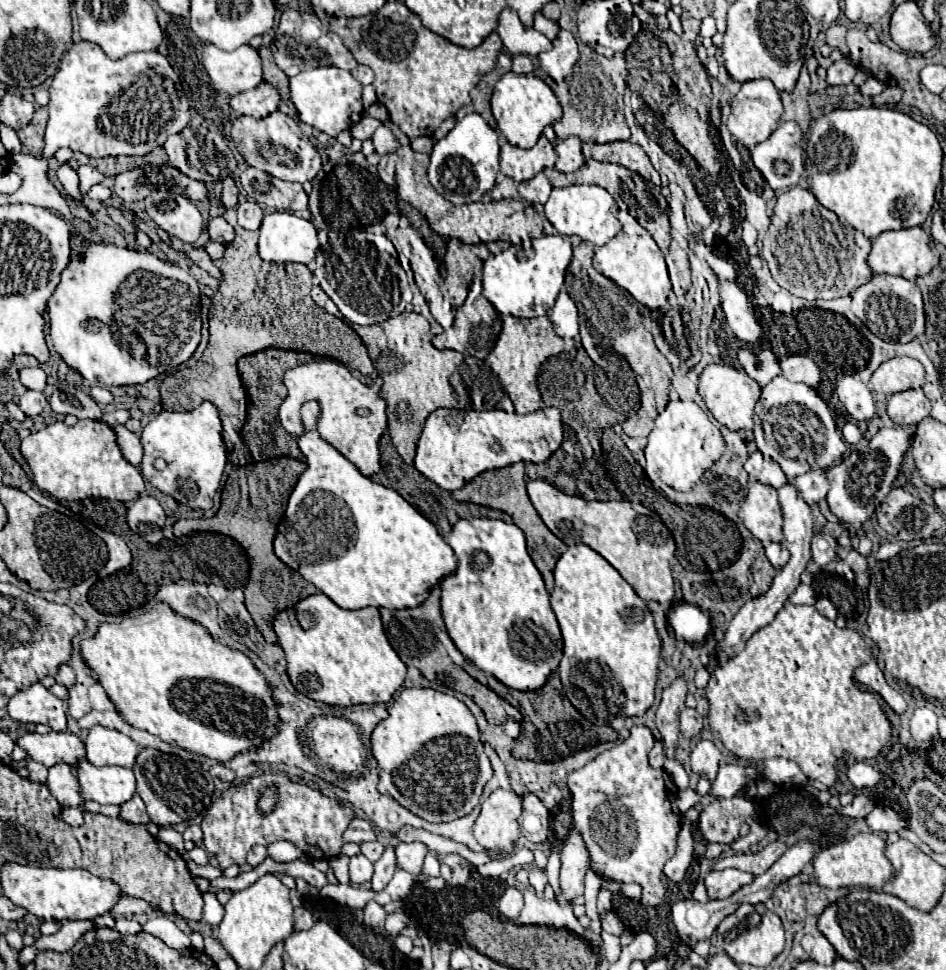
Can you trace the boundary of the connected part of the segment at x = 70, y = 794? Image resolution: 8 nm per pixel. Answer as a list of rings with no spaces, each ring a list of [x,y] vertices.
[[[66,763],[54,765],[50,769],[46,785],[48,785],[50,793],[62,805],[68,805],[68,807],[80,807],[80,805],[84,805],[84,797],[82,797],[78,779],[72,775],[72,771],[70,771],[70,767]]]

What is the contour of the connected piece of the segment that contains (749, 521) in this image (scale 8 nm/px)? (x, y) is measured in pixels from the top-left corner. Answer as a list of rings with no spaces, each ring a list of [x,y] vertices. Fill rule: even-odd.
[[[758,481],[750,483],[738,517],[746,525],[746,529],[760,541],[782,543],[782,515],[774,487]]]

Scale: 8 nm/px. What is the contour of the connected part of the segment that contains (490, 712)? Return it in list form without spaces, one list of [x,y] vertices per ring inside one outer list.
[[[438,585],[430,591],[430,597],[428,597],[420,607],[398,611],[390,611],[390,609],[384,609],[384,607],[380,609],[380,615],[382,615],[382,623],[384,623],[384,629],[386,629],[388,641],[390,641],[390,645],[394,647],[394,651],[398,653],[398,657],[400,657],[408,667],[420,669],[420,673],[432,683],[432,687],[436,687],[436,689],[454,689],[454,691],[460,691],[460,693],[472,697],[474,703],[484,711],[488,723],[500,725],[500,723],[504,723],[510,715],[516,717],[516,715],[518,715],[516,711],[514,711],[514,713],[508,713],[508,711],[506,711],[508,705],[506,705],[506,701],[504,701],[502,697],[498,697],[492,689],[488,689],[486,685],[482,685],[482,683],[478,683],[476,679],[472,679],[462,667],[458,667],[458,665],[448,657],[446,649],[439,641],[436,641],[436,635],[434,635],[430,629],[426,629],[426,631],[420,629],[420,631],[418,631],[418,627],[414,625],[414,620],[418,620],[416,623],[418,623],[420,627],[428,627],[426,623],[420,623],[420,620],[428,621],[428,623],[438,625],[438,627],[444,627],[442,617],[438,615],[438,609],[440,609],[440,587],[438,587]]]

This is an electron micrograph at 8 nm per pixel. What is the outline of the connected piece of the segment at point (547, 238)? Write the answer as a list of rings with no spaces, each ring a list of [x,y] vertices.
[[[542,235],[532,239],[532,249],[524,251],[522,245],[512,245],[500,255],[492,255],[482,271],[482,295],[504,315],[518,319],[532,319],[546,315],[564,285],[566,269],[572,261],[572,245],[562,235]]]

